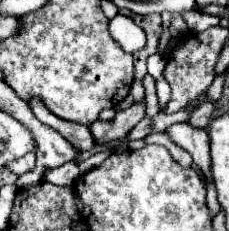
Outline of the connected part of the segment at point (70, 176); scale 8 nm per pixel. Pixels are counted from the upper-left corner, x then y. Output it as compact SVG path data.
M69 161L60 167L50 170L46 174L46 182L58 185L74 187L81 173L79 167L73 161Z

